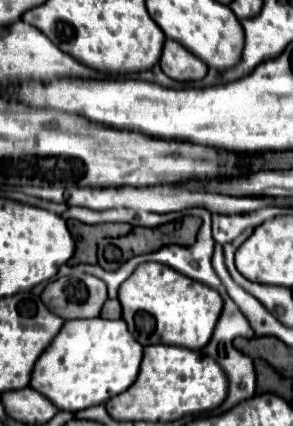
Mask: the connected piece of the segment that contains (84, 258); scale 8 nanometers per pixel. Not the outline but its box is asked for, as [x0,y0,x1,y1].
[67,220,133,264]

